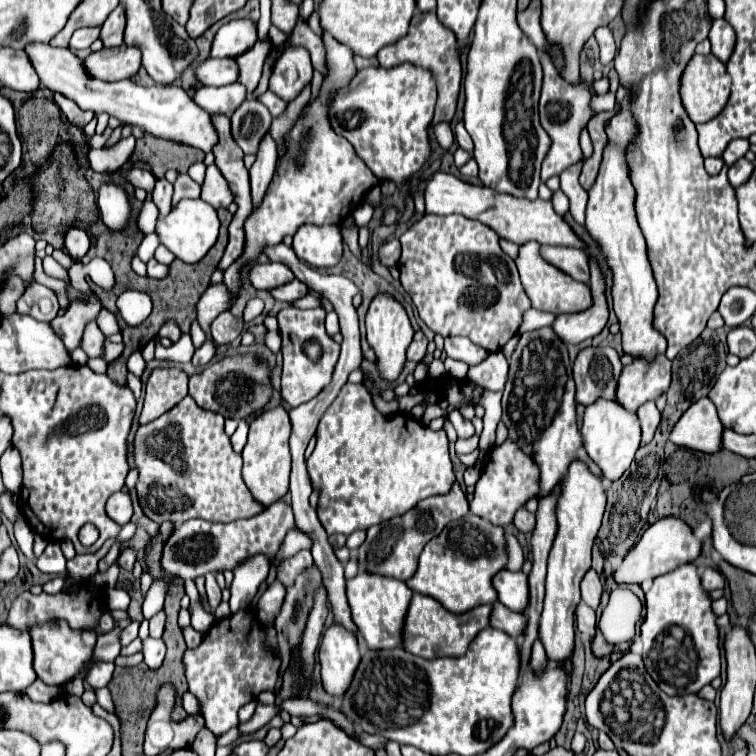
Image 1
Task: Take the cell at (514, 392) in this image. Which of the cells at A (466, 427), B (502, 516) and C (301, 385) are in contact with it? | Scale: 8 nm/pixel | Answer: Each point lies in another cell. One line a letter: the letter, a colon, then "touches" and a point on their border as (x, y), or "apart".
A: apart
B: touches (532, 459)
C: apart

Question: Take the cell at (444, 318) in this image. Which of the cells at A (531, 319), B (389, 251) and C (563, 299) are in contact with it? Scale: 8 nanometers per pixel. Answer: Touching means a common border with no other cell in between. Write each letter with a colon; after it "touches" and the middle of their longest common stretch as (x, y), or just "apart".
A: touches (521, 319)
B: touches (401, 249)
C: touches (522, 284)

